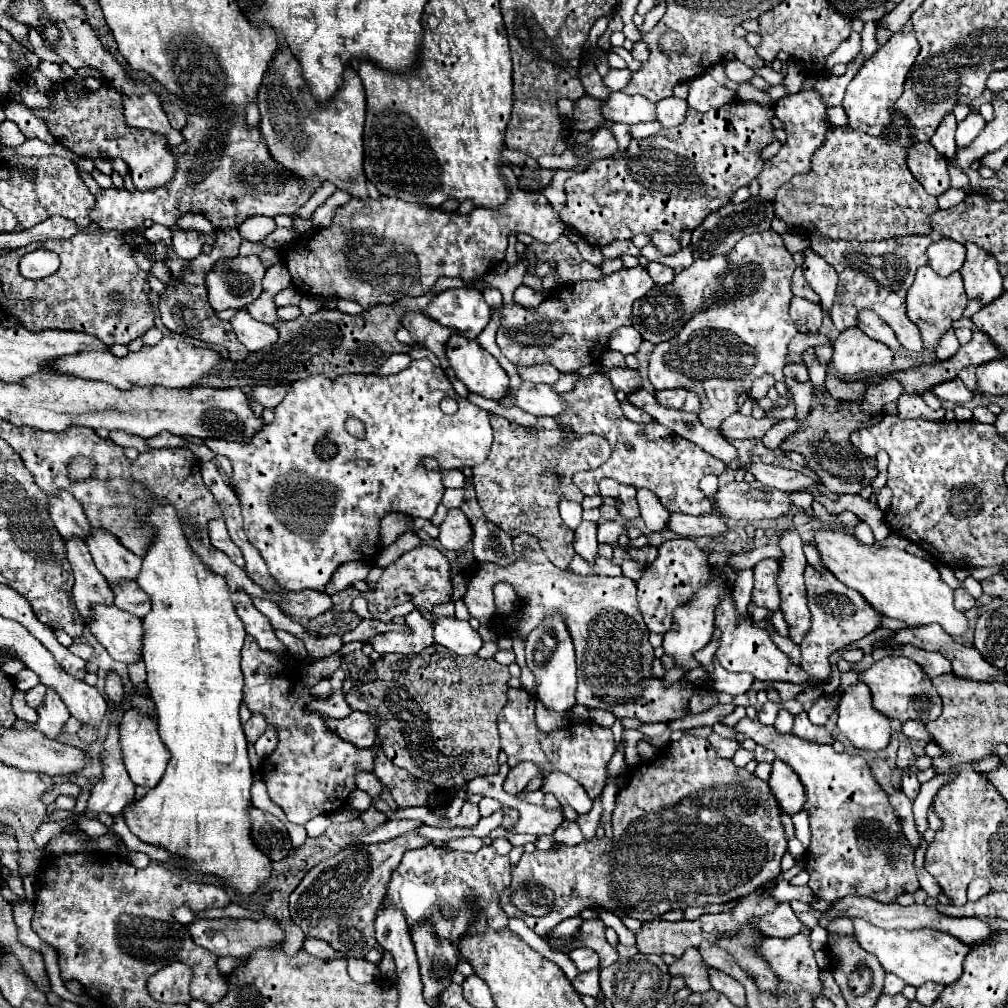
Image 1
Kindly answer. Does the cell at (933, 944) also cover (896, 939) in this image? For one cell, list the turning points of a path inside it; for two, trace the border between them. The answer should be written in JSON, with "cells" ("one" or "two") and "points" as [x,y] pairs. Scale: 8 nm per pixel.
{"cells":"one","points":[[914,940]]}

